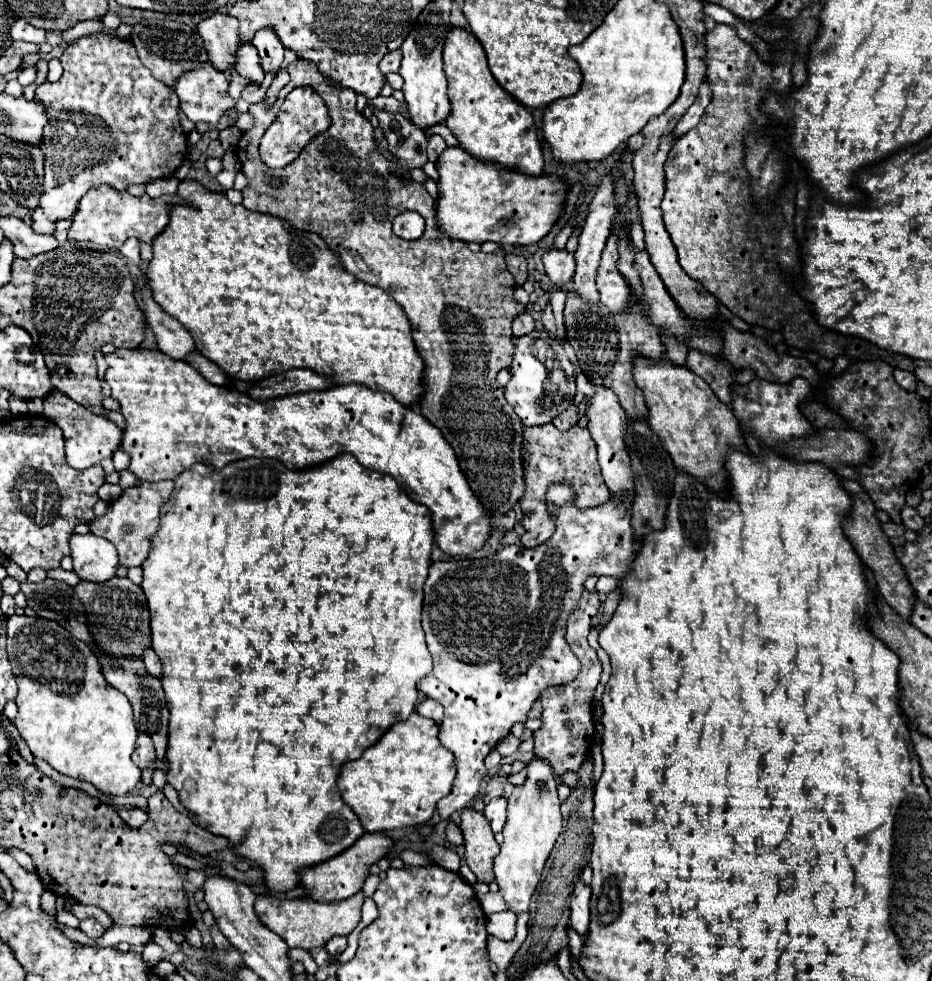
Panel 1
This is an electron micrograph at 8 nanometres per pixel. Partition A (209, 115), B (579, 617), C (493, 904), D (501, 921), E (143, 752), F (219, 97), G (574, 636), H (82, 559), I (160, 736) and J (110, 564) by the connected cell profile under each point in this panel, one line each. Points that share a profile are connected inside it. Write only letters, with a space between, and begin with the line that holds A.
A F
B G
C
D
E
H J
I

